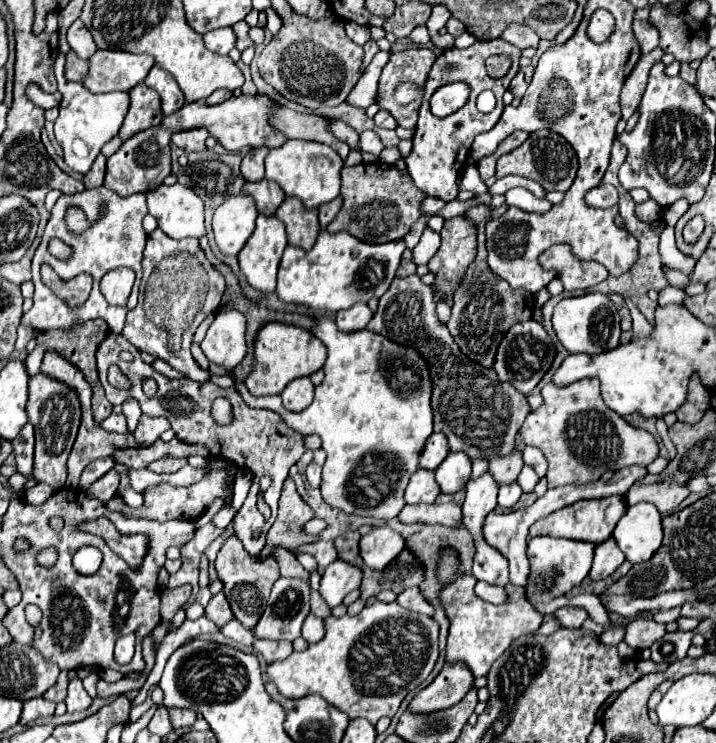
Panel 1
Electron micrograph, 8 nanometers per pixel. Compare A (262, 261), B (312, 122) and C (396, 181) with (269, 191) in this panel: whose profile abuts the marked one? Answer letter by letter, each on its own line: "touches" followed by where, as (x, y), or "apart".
A: touches (266, 214)
B: apart
C: apart

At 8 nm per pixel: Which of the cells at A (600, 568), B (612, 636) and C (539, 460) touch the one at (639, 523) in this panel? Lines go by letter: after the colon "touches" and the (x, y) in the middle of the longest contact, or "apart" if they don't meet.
A: touches (619, 547)
B: apart
C: apart

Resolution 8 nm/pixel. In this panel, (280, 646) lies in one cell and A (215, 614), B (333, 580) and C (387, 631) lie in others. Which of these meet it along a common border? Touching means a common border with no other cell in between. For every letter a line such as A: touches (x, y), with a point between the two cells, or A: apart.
A: apart
B: apart
C: touches (281, 659)

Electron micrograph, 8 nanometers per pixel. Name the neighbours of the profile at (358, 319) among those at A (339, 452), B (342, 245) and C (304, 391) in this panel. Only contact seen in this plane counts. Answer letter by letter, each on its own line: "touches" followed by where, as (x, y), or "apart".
A: touches (344, 330)
B: touches (351, 307)
C: apart

